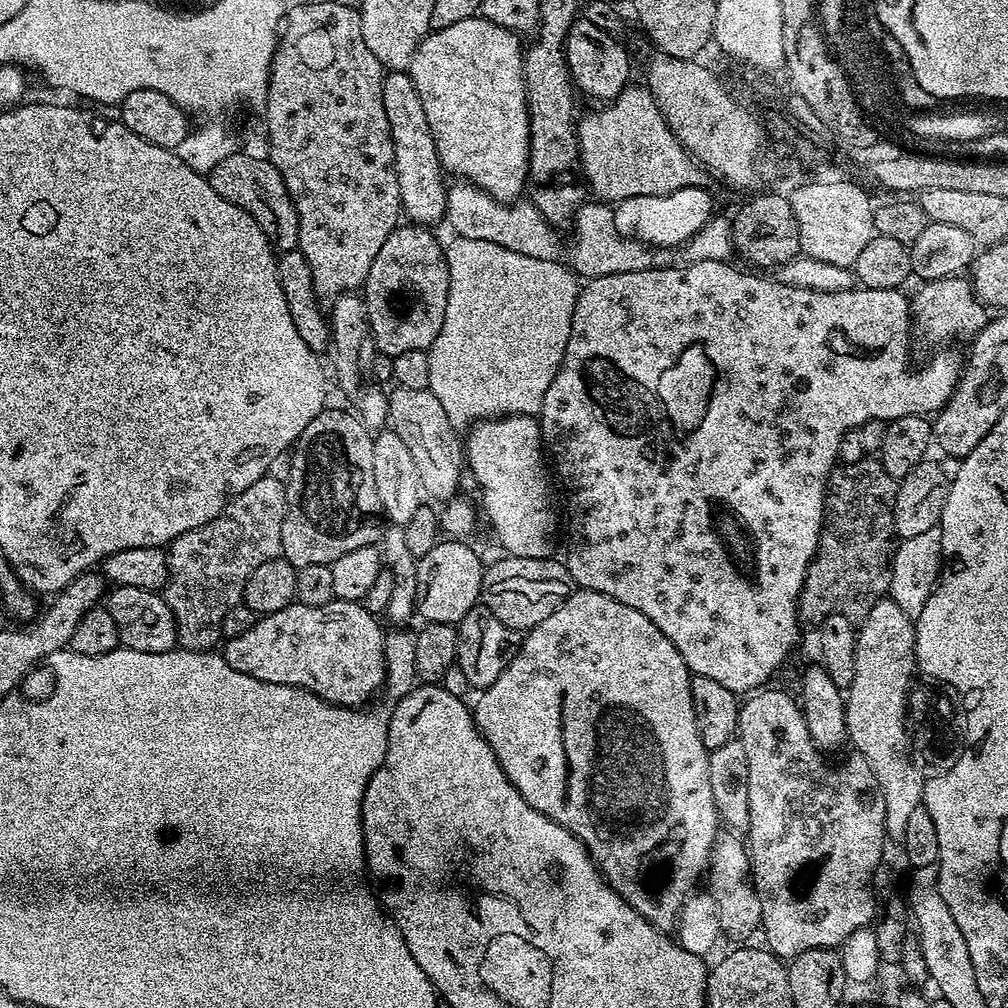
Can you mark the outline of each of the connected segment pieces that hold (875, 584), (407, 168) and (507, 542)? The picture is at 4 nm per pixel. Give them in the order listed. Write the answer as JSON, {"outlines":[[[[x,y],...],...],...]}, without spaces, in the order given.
{"outlines":[[[[865,458],[854,462],[853,464],[840,464],[833,468],[828,475],[828,489],[824,492],[824,525],[820,531],[820,541],[816,547],[816,556],[810,562],[808,573],[804,579],[804,589],[800,592],[800,603],[798,605],[798,616],[801,621],[813,620],[819,622],[825,616],[834,614],[842,614],[847,620],[853,622],[863,622],[866,614],[870,614],[872,607],[880,600],[885,599],[888,592],[888,581],[890,579],[890,561],[894,551],[894,537],[896,536],[896,527],[894,526],[894,502],[896,501],[896,485],[897,480],[890,478],[890,474],[886,474],[886,470],[880,465],[879,459]]],[[[392,70],[382,82],[382,106],[386,106],[386,122],[390,122],[390,134],[394,142],[394,166],[400,187],[400,206],[403,215],[417,226],[433,226],[444,220],[444,211],[448,201],[446,189],[446,173],[440,166],[438,150],[434,146],[434,138],[430,134],[430,122],[426,122],[426,110],[422,110],[422,98],[418,98],[411,75],[404,70]]],[[[497,416],[477,420],[467,429],[466,435],[466,468],[480,483],[480,500],[484,503],[488,524],[500,539],[501,546],[505,548],[503,551],[509,556],[549,559],[556,548],[556,536],[552,533],[556,520],[552,517],[552,488],[544,469],[546,449],[540,438],[539,419],[536,416]]]]}

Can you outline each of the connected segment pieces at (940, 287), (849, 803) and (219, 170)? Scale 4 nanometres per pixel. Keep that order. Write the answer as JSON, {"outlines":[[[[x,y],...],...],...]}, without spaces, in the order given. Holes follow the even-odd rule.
{"outlines":[[[[963,275],[946,276],[927,281],[910,300],[910,316],[914,321],[914,332],[928,344],[944,346],[947,340],[971,338],[982,330],[984,323],[990,319],[985,305],[972,288],[971,279]],[[964,279],[964,280],[963,280]],[[985,312],[985,313],[984,313]]],[[[773,686],[757,690],[740,705],[740,717],[736,723],[738,739],[746,750],[746,774],[748,775],[748,794],[750,796],[750,822],[746,833],[746,847],[752,869],[752,885],[756,888],[758,898],[762,902],[762,918],[760,919],[769,952],[781,958],[791,958],[802,954],[802,950],[815,948],[839,949],[840,944],[854,930],[869,927],[878,916],[878,900],[870,885],[873,883],[877,868],[881,867],[886,845],[884,822],[886,820],[886,804],[882,798],[882,790],[878,786],[878,778],[874,778],[874,770],[870,770],[866,758],[853,751],[841,764],[827,764],[825,753],[816,747],[814,738],[810,738],[810,730],[806,726],[806,718],[802,714],[797,697],[788,692],[779,692]]],[[[237,150],[230,154],[230,158],[222,158],[222,162],[218,162],[218,166],[214,166],[214,170],[210,170],[206,175],[210,186],[214,186],[214,190],[222,194],[222,198],[226,198],[226,202],[242,206],[242,210],[246,210],[246,214],[250,214],[254,222],[262,226],[262,234],[266,234],[266,238],[277,253],[291,252],[299,245],[298,214],[286,190],[286,182],[282,182],[282,174],[278,174],[271,160],[267,158],[259,160],[248,152]]]]}

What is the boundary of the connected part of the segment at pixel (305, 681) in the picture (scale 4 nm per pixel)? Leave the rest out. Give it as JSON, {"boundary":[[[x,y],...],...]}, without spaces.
{"boundary":[[[332,599],[329,604],[322,606],[306,606],[299,602],[293,602],[286,605],[282,610],[271,612],[269,616],[260,616],[254,626],[250,626],[250,630],[246,630],[244,634],[238,634],[234,638],[224,640],[222,644],[222,655],[224,661],[234,670],[238,670],[238,674],[250,674],[250,678],[258,678],[262,682],[274,682],[275,684],[285,684],[286,686],[294,686],[295,688],[305,688],[307,692],[313,692],[318,698],[322,698],[327,704],[339,704],[346,708],[354,708],[365,703],[364,699],[375,690],[381,683],[386,680],[384,670],[384,641],[386,639],[385,629],[380,629],[380,624],[375,615],[364,607],[363,603],[354,600],[338,600]]]}

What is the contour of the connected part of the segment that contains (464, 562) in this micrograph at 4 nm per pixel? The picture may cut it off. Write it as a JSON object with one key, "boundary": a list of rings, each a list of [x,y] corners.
{"boundary":[[[444,538],[439,544],[430,550],[430,554],[419,557],[416,561],[416,603],[415,611],[421,621],[433,624],[459,625],[460,619],[467,614],[471,608],[477,607],[480,598],[480,587],[484,581],[485,561],[480,561],[480,556],[474,549],[460,538]]]}

